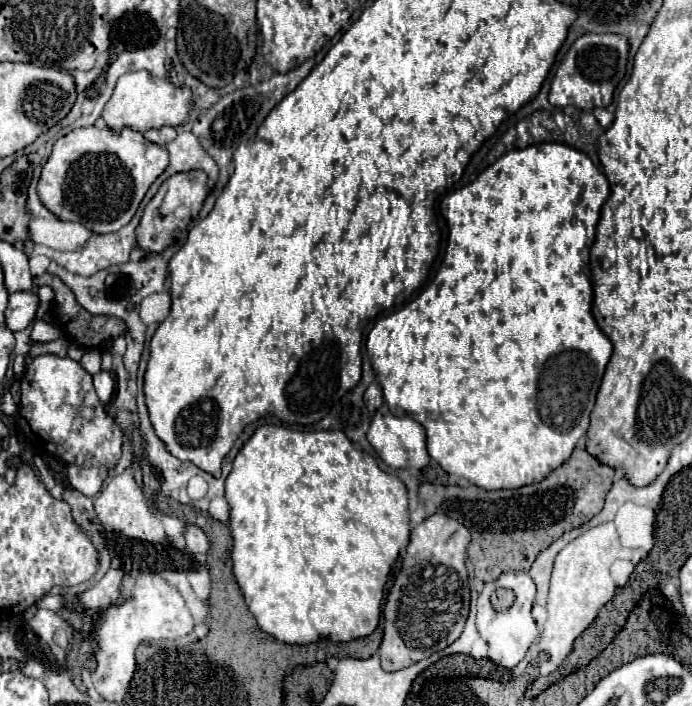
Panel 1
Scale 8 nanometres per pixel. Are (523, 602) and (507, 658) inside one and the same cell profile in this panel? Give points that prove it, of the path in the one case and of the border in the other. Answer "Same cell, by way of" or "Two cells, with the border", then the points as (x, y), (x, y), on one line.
Same cell, by way of (506, 629)

